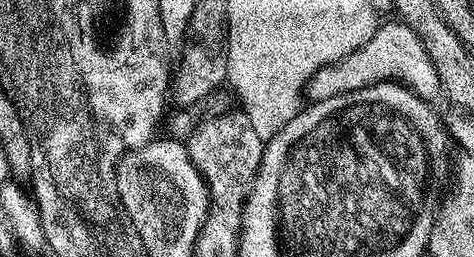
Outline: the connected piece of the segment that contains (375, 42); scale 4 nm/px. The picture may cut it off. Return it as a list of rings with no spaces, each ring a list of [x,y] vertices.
[[[401,20],[383,21],[372,37],[339,62],[322,66],[308,83],[310,102],[332,100],[332,96],[344,96],[353,90],[375,86],[381,82],[397,82],[415,92],[438,82],[438,72],[424,44]]]

